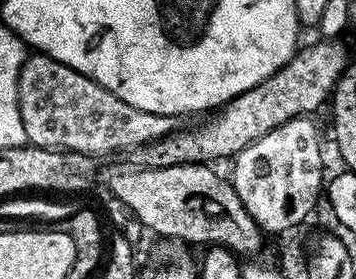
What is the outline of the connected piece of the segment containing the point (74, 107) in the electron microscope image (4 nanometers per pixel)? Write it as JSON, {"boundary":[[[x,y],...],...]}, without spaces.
{"boundary":[[[40,52],[30,53],[21,65],[17,103],[23,132],[29,137],[28,145],[90,156],[113,154],[116,150],[136,151],[139,146],[156,142],[175,126],[172,117],[143,112],[127,104],[127,100],[119,100],[119,96],[103,88],[95,79]]]}

